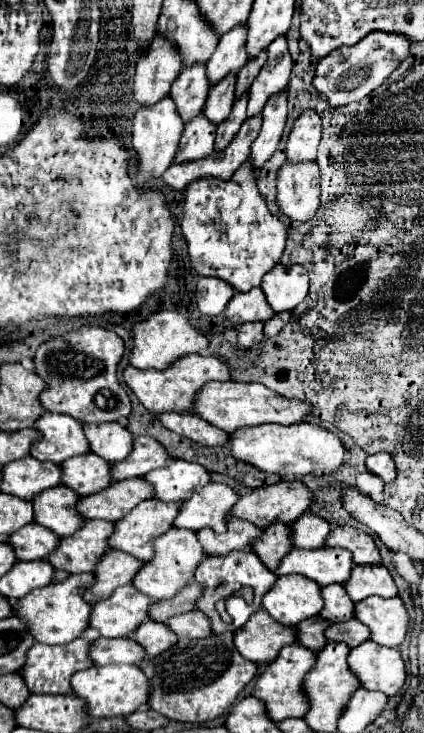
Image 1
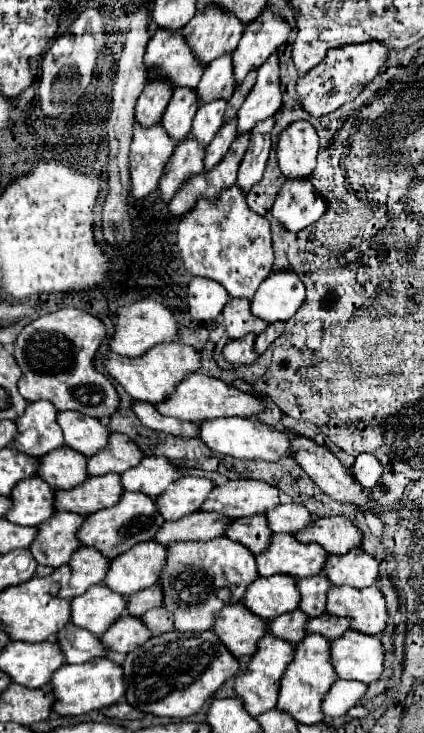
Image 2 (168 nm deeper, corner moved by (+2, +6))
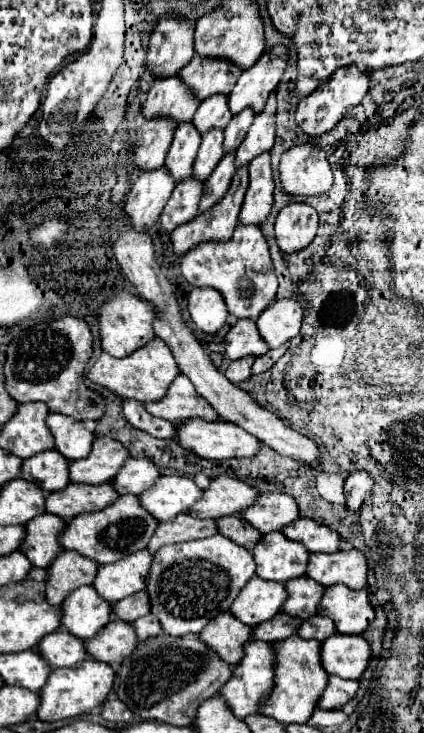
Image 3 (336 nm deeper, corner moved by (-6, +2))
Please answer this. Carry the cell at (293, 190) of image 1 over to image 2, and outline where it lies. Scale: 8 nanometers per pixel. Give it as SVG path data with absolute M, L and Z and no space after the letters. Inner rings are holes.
M308 178L290 180L282 186L272 206L272 216L288 230L300 232L314 224L326 210L326 202L318 198Z

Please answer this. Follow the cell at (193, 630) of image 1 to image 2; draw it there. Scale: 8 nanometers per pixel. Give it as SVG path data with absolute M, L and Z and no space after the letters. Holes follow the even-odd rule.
M156 608L156 610L148 610L148 614L142 614L140 620L144 622L144 626L148 626L148 630L152 634L162 634L162 632L170 632L172 630L172 614L168 610Z

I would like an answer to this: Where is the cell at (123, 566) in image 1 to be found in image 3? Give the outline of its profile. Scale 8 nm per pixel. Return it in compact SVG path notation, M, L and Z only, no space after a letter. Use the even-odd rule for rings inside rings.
M64 550L64 554L60 554L60 558L56 558L56 562L48 568L48 602L52 606L60 606L70 592L80 586L92 584L98 568L98 562L92 562L74 550Z

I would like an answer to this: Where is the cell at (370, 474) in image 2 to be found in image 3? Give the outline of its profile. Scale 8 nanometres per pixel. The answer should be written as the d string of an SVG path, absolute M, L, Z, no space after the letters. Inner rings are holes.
M366 470L352 472L344 484L344 496L346 496L348 510L358 510L362 502L370 498L372 488L374 488L374 478Z

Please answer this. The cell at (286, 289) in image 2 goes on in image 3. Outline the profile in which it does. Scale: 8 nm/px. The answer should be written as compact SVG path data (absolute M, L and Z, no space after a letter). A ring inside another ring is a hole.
M280 298L272 300L272 304L258 316L256 326L268 346L278 348L298 334L302 318L304 306L296 298Z

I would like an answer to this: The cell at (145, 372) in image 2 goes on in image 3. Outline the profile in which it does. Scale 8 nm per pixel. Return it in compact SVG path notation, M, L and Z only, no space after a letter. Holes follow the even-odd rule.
M160 338L148 342L146 346L142 346L140 350L136 350L134 354L130 354L126 358L114 358L110 354L102 354L94 362L94 366L88 370L88 378L92 382L110 388L112 392L116 392L122 398L140 400L140 402L158 402L158 400L162 400L178 374L180 374L180 368L176 364L174 356L172 356L172 350Z

